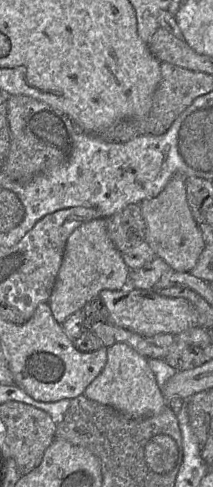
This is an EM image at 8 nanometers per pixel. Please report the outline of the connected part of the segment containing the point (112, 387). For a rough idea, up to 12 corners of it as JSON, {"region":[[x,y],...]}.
{"region":[[125,343],[83,395],[133,418],[167,401],[148,358]]}

